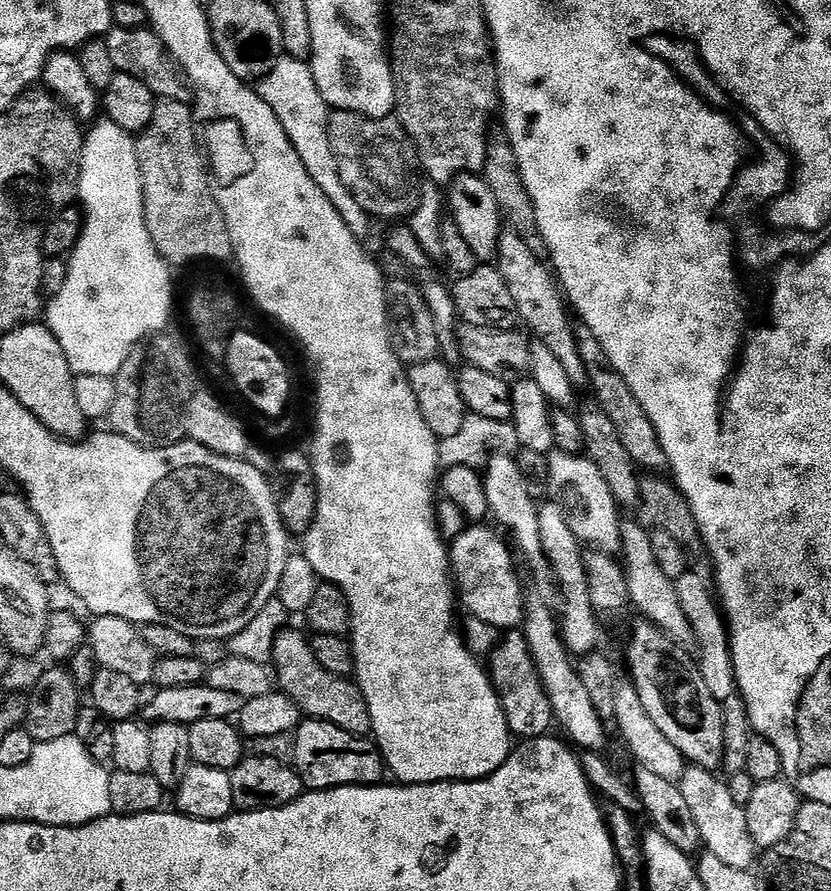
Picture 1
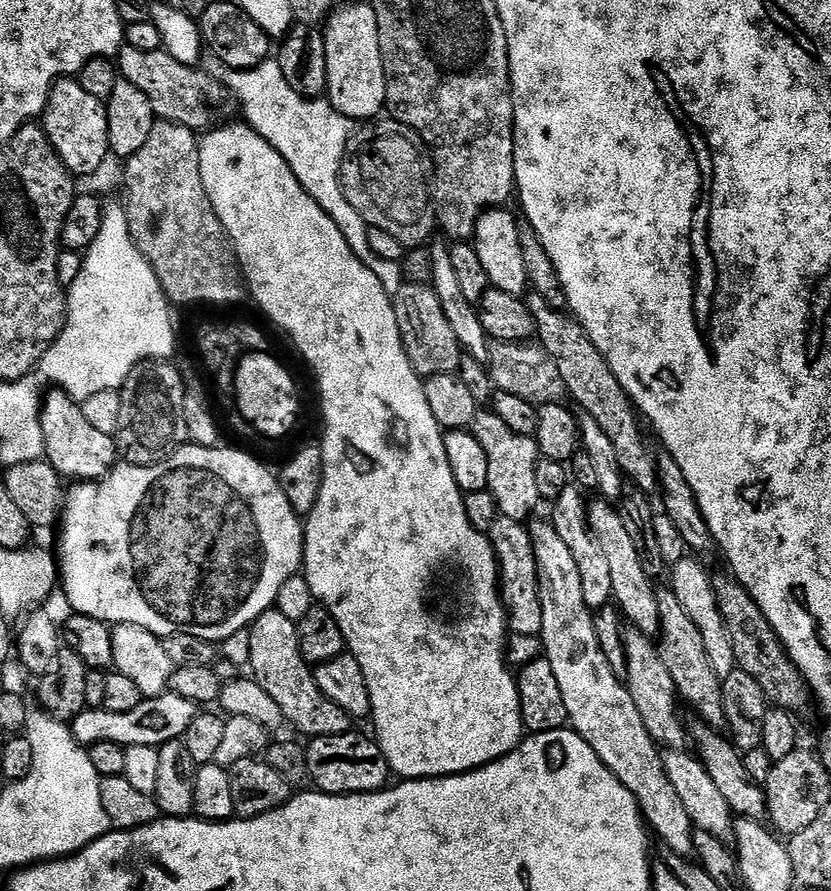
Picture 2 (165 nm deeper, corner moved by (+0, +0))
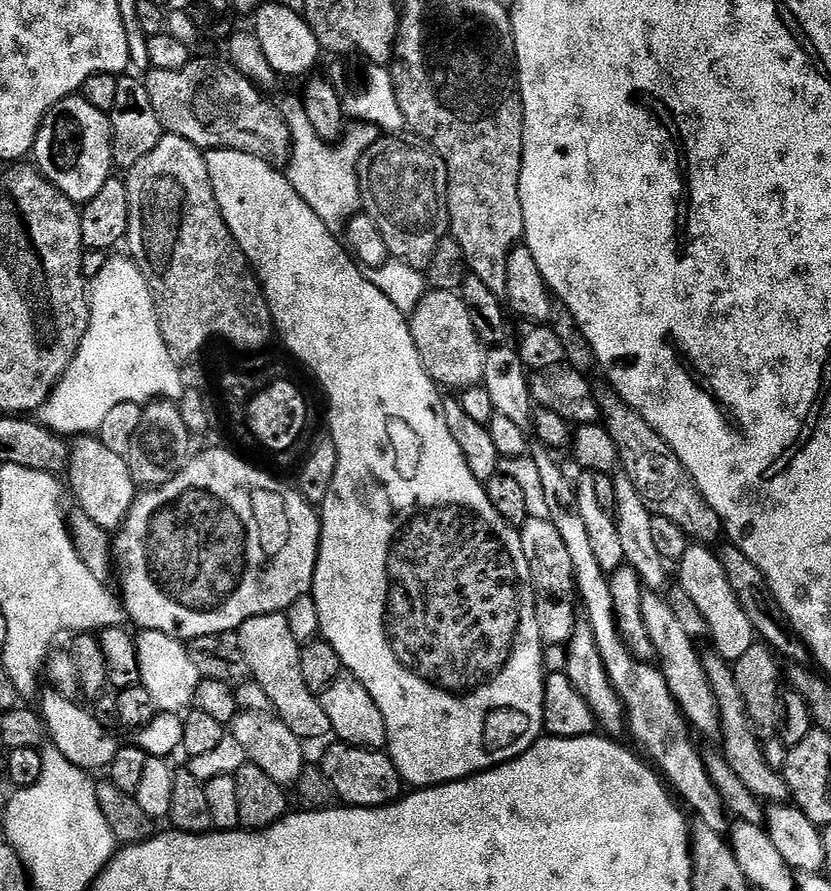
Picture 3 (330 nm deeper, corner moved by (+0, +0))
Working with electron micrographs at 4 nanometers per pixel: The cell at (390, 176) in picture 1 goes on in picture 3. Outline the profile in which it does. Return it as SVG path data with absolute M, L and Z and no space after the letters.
M384 134L374 142L374 146L370 146L366 150L366 154L362 154L358 175L360 178L360 203L363 211L370 218L374 218L374 226L378 226L378 231L386 242L389 257L406 262L406 266L414 266L421 270L427 269L430 258L434 258L434 250L438 246L438 242L442 242L442 238L449 235L450 232L448 227L448 171L442 162L442 158L425 140L421 140L415 134Z

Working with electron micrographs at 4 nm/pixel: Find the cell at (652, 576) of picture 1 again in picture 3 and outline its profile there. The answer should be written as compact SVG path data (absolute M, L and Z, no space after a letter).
M715 654L705 655L704 669L706 678L710 680L710 690L714 692L720 711L720 738L719 743L724 744L722 755L726 762L730 762L734 774L748 787L750 794L754 794L762 802L784 802L789 799L788 787L783 775L770 770L766 762L764 745L756 737L754 726L746 714L746 702L742 699L742 690L738 690L738 682L732 673L732 664Z

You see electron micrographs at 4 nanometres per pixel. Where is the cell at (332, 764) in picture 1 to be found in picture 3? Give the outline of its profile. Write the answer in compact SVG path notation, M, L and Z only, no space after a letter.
M333 743L333 748L324 752L324 761L318 766L326 774L337 797L353 808L383 808L401 799L402 781L400 771L394 766L387 751L375 748L355 748L349 744Z

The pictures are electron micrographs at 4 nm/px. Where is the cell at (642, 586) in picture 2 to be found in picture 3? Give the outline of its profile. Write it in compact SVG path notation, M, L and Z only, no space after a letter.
M645 591L642 598L642 619L646 622L646 631L654 641L656 660L670 692L678 702L680 713L688 721L689 729L697 737L705 736L713 742L720 738L720 711L714 692L710 690L710 680L706 678L704 659L699 652L697 641L686 634L686 630L676 621L674 613L670 610L667 599L661 598L655 592Z

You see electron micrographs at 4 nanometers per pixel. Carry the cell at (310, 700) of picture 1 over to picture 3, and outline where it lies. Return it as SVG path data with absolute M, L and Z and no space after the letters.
M271 612L261 616L251 616L238 629L241 638L240 652L246 658L246 666L251 679L266 690L272 703L272 712L297 736L301 742L320 740L332 736L330 718L326 718L326 710L322 710L319 695L306 686L302 679L302 647L290 631L290 622L282 612Z

